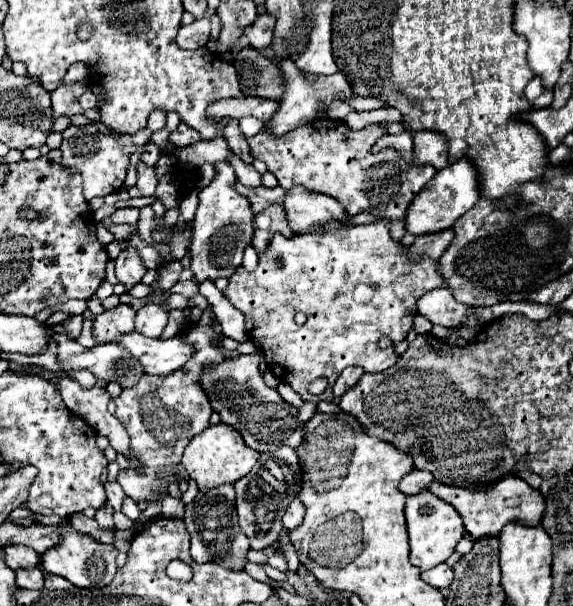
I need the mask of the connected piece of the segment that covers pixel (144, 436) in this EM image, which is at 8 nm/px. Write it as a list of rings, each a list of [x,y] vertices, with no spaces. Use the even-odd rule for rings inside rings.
[[[208,308],[208,310],[204,310],[202,320],[196,322],[194,328],[190,328],[188,332],[182,334],[186,342],[196,346],[196,354],[192,354],[192,358],[188,360],[184,370],[176,370],[164,378],[144,374],[134,388],[122,390],[122,394],[116,398],[116,404],[118,404],[116,418],[120,420],[120,424],[126,428],[128,436],[130,436],[132,456],[140,462],[140,464],[132,464],[132,460],[130,460],[128,468],[118,472],[116,482],[124,488],[126,496],[132,498],[136,504],[142,500],[146,500],[150,504],[136,520],[138,526],[148,524],[162,514],[162,510],[160,510],[162,496],[168,494],[168,486],[172,482],[178,484],[182,480],[174,466],[180,464],[182,452],[188,446],[188,442],[210,426],[212,408],[210,408],[210,402],[208,402],[204,390],[198,384],[198,378],[204,370],[214,368],[216,364],[220,364],[224,360],[220,346],[210,344],[212,336],[216,336],[210,320],[212,320],[212,310]],[[138,470],[142,470],[144,474],[138,474]],[[158,470],[164,470],[170,476],[158,478]]]

